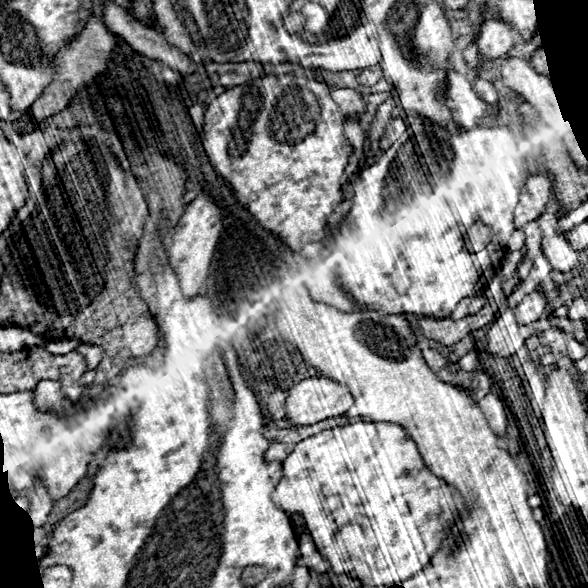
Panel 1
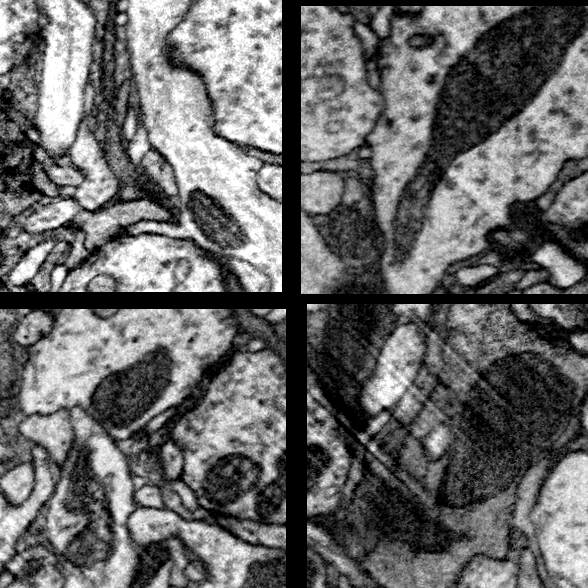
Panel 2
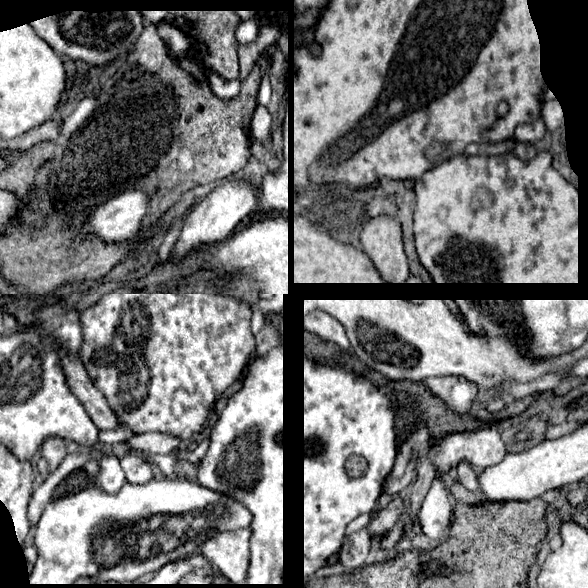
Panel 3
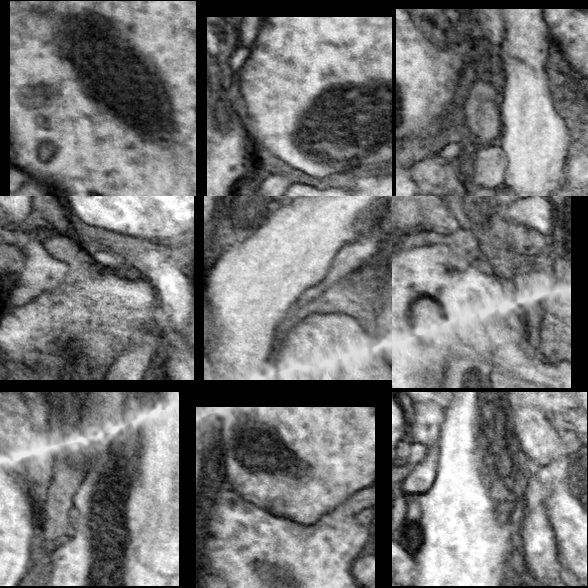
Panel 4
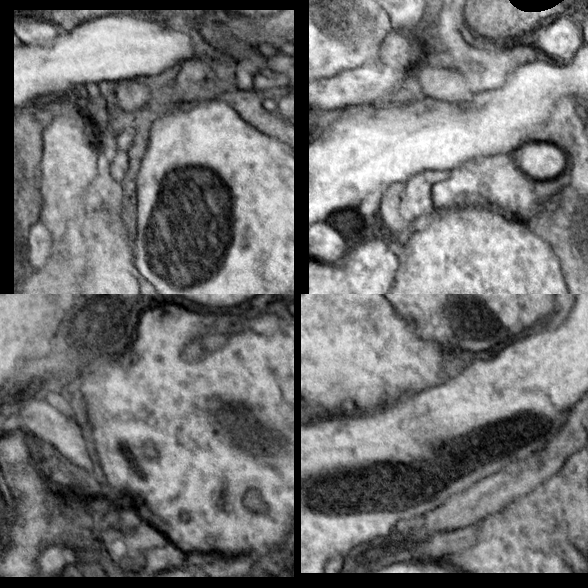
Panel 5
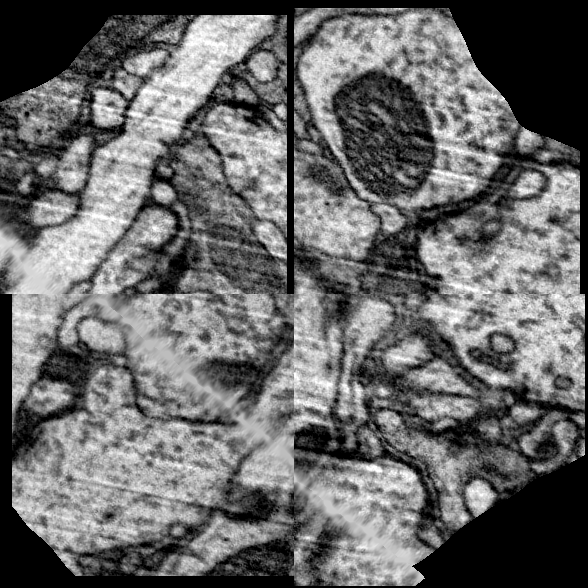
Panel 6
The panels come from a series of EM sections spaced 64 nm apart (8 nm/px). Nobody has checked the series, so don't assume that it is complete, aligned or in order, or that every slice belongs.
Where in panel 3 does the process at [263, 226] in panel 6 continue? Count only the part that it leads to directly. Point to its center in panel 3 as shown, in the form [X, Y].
[326, 327]

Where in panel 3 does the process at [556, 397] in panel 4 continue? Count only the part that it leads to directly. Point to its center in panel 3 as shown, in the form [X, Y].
[228, 551]

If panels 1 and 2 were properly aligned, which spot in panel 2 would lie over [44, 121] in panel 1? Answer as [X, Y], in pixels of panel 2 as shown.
[490, 544]

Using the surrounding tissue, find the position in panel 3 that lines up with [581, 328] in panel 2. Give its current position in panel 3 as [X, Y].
[192, 46]

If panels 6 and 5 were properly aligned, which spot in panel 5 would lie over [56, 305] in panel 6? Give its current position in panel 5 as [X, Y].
[379, 169]

